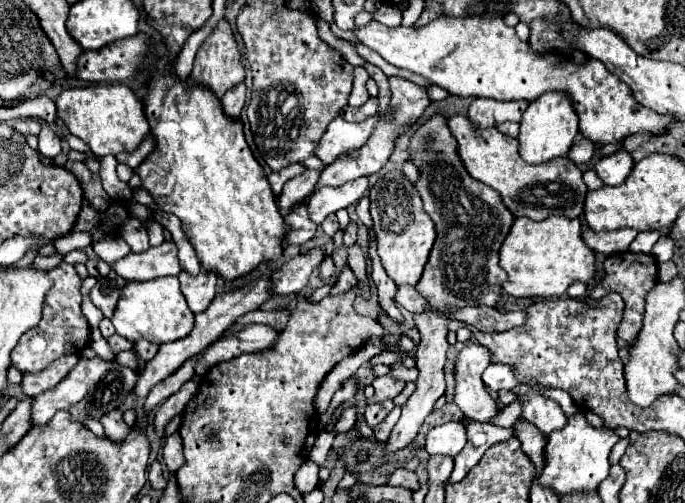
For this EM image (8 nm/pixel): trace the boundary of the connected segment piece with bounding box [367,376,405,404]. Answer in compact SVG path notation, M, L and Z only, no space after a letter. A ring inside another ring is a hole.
M381 376L381 378L375 378L373 380L373 388L375 388L375 396L367 399L367 403L371 402L384 402L387 398L395 398L401 390L403 390L405 382L399 382L399 380L393 380L391 376Z

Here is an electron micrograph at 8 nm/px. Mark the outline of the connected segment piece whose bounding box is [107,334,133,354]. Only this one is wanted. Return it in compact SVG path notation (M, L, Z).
M113 334L111 338L107 338L107 342L109 342L109 346L111 346L111 350L113 350L115 354L121 352L121 350L131 350L131 348L133 348L133 344L129 344L129 340L125 340L125 338L117 336L117 334Z

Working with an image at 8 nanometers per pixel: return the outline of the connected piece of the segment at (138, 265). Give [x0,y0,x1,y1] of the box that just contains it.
[113,242,181,280]

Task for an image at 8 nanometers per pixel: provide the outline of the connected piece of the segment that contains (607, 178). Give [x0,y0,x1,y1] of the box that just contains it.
[595,150,633,186]

